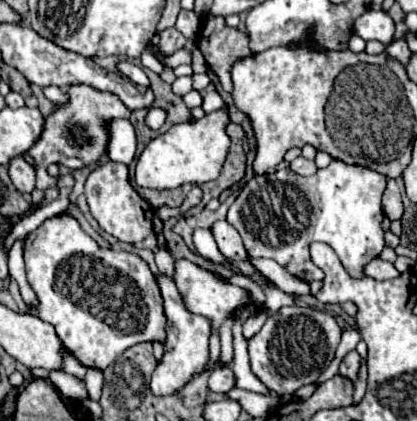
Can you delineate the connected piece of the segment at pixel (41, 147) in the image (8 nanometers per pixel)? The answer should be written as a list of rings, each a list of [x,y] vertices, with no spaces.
[[[72,85],[68,87],[70,101],[64,107],[56,107],[56,113],[46,117],[44,133],[36,141],[36,145],[28,151],[28,155],[36,163],[36,173],[42,177],[48,163],[66,165],[70,169],[82,169],[92,163],[98,163],[98,159],[106,153],[108,145],[108,131],[106,123],[110,119],[128,119],[130,111],[126,105],[112,93],[102,93],[86,85]]]

